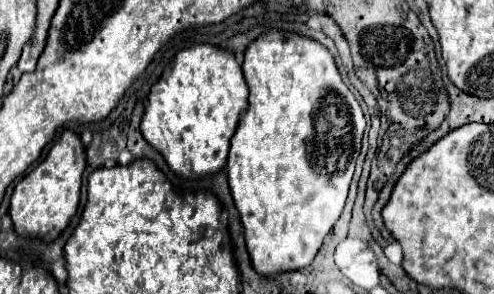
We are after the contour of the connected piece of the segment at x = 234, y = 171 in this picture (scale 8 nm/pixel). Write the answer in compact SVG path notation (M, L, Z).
M278 32L264 34L262 38L254 40L248 46L248 50L244 54L242 70L244 70L244 80L250 90L250 98L248 98L250 106L244 112L244 116L240 118L238 130L231 138L230 156L228 156L228 168L226 168L228 170L228 186L232 192L236 210L240 214L240 222L244 228L244 240L246 240L246 248L248 248L252 266L256 268L256 272L260 272L260 276L278 276L280 272L292 272L292 270L306 268L314 260L314 256L318 254L324 236L332 230L332 226L340 218L340 212L342 212L346 196L348 196L348 186L350 186L350 180L354 174L356 156L360 154L360 142L362 142L366 120L364 120L362 108L356 102L354 94L342 82L332 54L328 52L328 48L324 48L316 40L310 40L306 36L296 36L296 34L278 34Z

